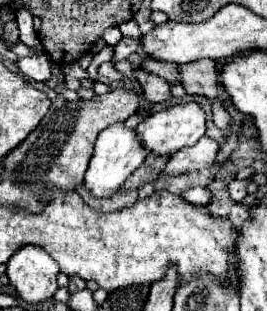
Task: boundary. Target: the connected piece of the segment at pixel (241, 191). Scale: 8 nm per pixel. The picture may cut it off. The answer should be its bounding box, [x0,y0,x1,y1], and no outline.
[228,179,250,203]

